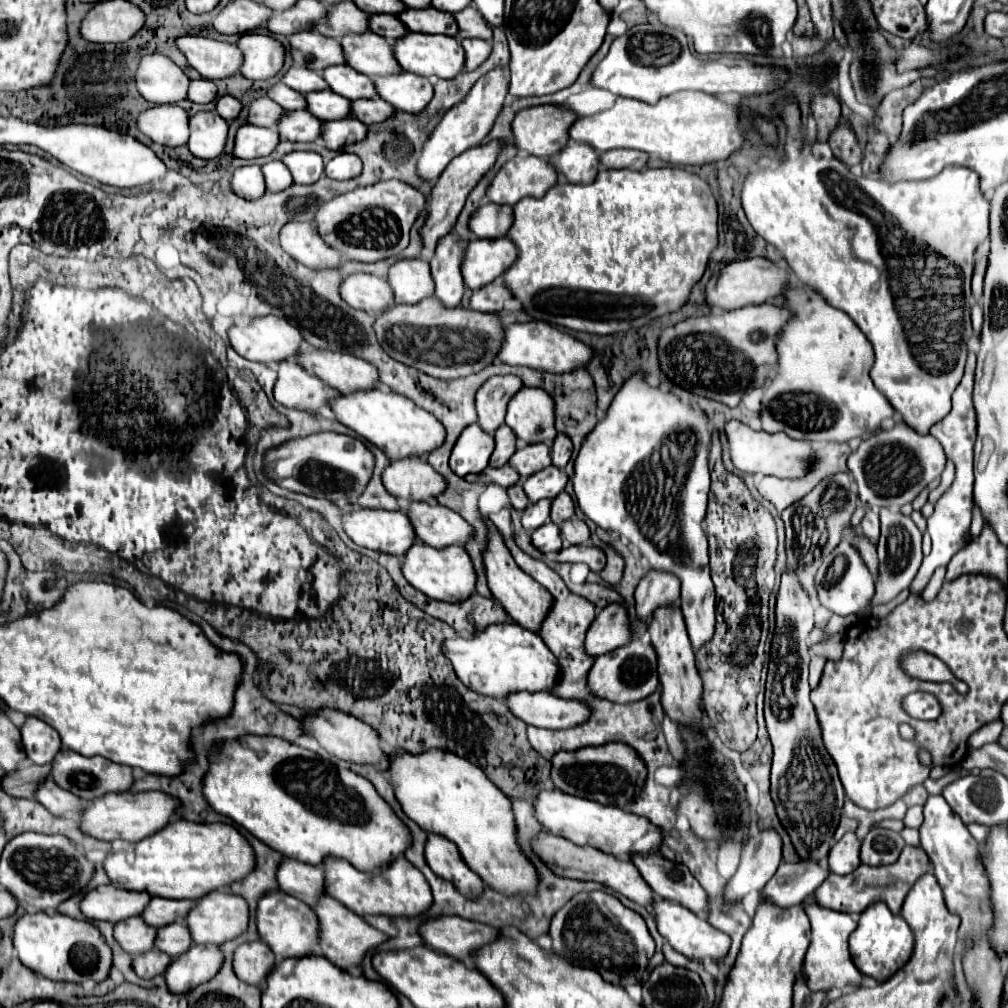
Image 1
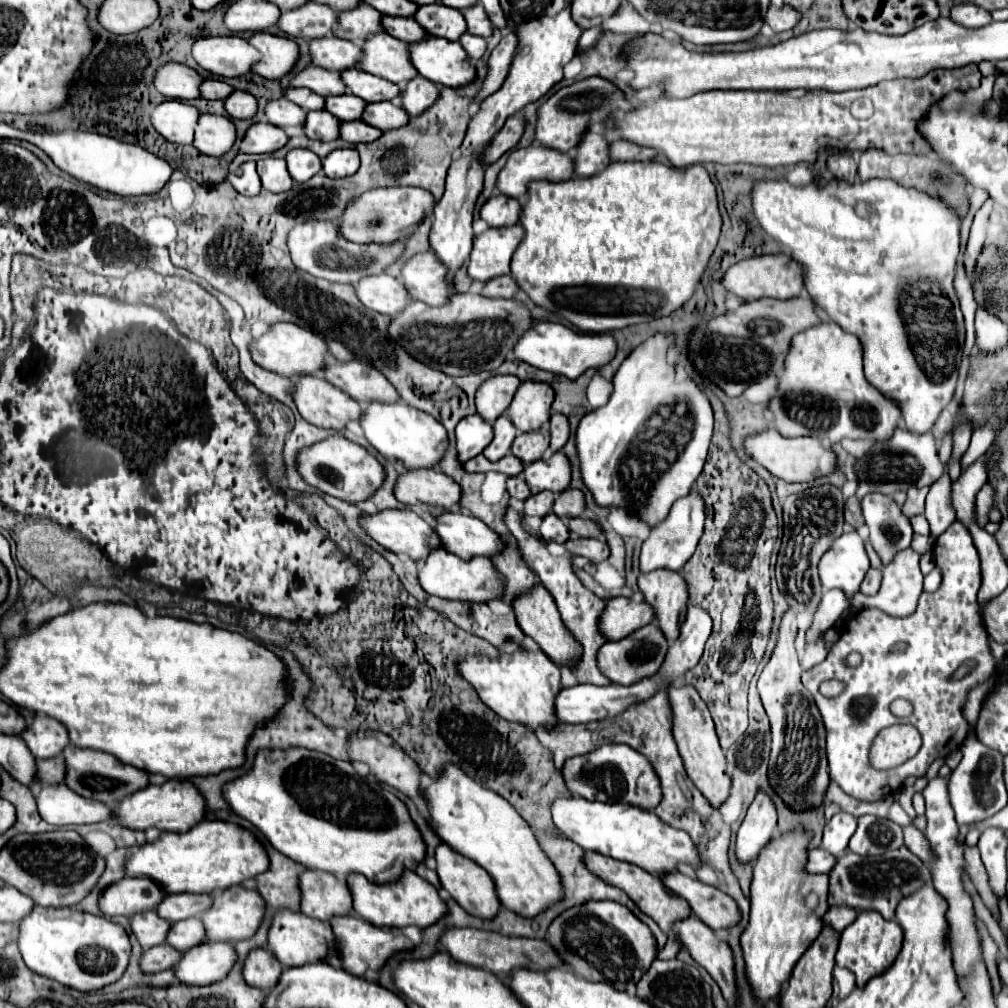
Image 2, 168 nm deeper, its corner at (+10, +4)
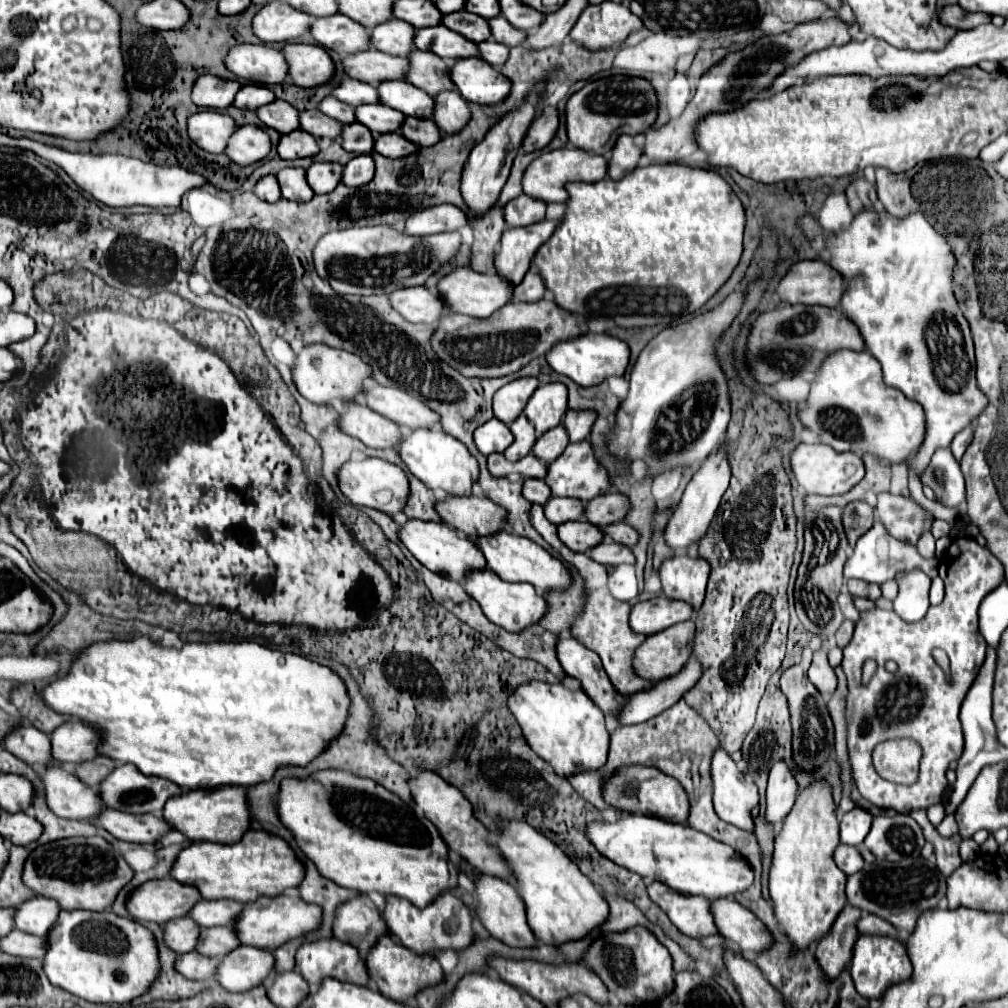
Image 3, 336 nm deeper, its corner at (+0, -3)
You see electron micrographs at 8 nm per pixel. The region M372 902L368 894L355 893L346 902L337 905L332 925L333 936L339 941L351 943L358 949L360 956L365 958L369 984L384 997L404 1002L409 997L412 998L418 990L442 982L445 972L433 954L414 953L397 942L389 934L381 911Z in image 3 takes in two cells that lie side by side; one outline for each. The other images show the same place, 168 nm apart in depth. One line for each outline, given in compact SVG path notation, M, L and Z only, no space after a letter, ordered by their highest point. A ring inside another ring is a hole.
M355 893L346 902L337 905L334 913L333 936L351 943L365 958L378 936L388 932L381 911L372 903L368 894Z
M389 932L378 936L374 945L365 956L366 970L369 977L369 984L375 990L380 991L384 997L393 1001L404 1002L409 997L426 986L432 986L442 982L445 972L442 966L434 958L433 954L418 954L411 949L403 947L397 939Z

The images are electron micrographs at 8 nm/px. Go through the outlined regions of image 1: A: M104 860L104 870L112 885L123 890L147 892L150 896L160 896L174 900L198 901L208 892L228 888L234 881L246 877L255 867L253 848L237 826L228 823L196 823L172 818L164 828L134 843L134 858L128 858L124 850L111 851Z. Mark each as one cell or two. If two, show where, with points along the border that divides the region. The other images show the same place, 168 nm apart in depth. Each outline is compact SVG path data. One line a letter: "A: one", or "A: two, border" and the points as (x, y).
A: one

